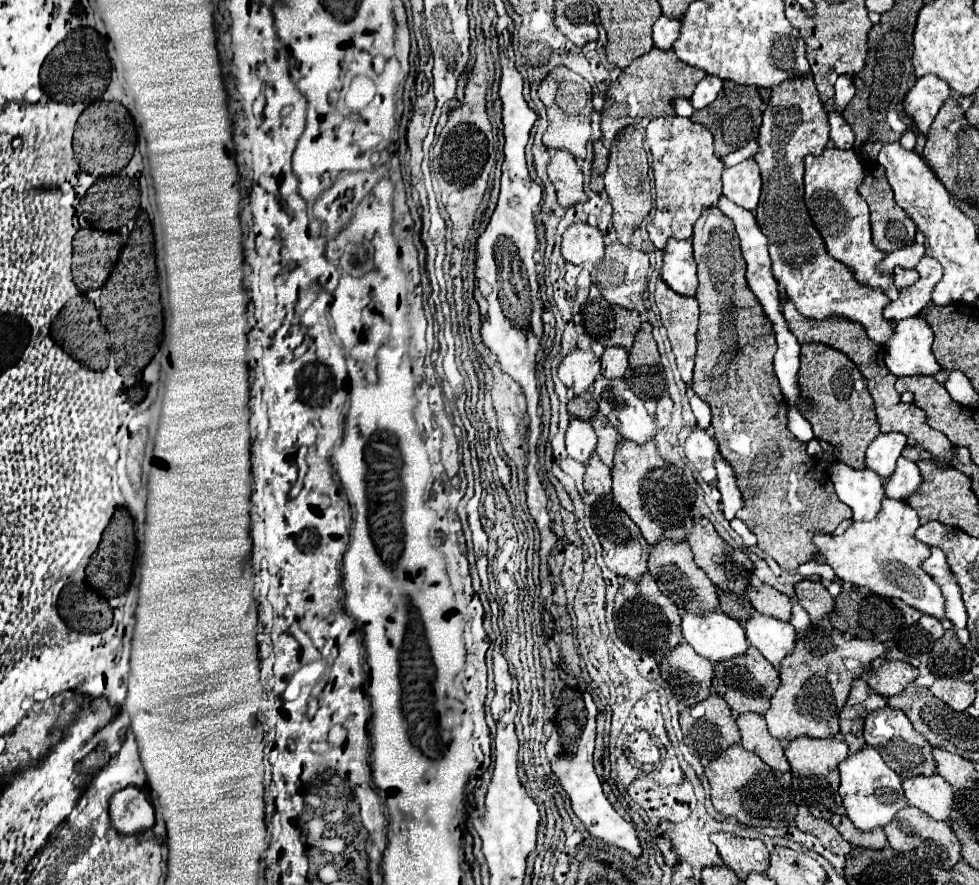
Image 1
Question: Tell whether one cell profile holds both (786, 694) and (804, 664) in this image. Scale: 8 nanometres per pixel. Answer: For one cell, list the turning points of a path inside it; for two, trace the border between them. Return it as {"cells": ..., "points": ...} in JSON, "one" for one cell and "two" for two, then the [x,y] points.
{"cells":"one","points":[[798,680]]}

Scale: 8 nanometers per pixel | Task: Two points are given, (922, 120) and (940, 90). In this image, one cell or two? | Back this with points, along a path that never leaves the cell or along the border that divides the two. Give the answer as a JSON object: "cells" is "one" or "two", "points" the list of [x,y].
{"cells":"one","points":[[924,97]]}

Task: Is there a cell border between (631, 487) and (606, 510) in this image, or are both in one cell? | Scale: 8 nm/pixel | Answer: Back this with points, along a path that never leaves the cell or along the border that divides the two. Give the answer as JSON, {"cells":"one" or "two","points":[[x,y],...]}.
{"cells":"two","points":[[613,497],[615,503],[640,528],[642,536],[650,543],[651,547]]}

